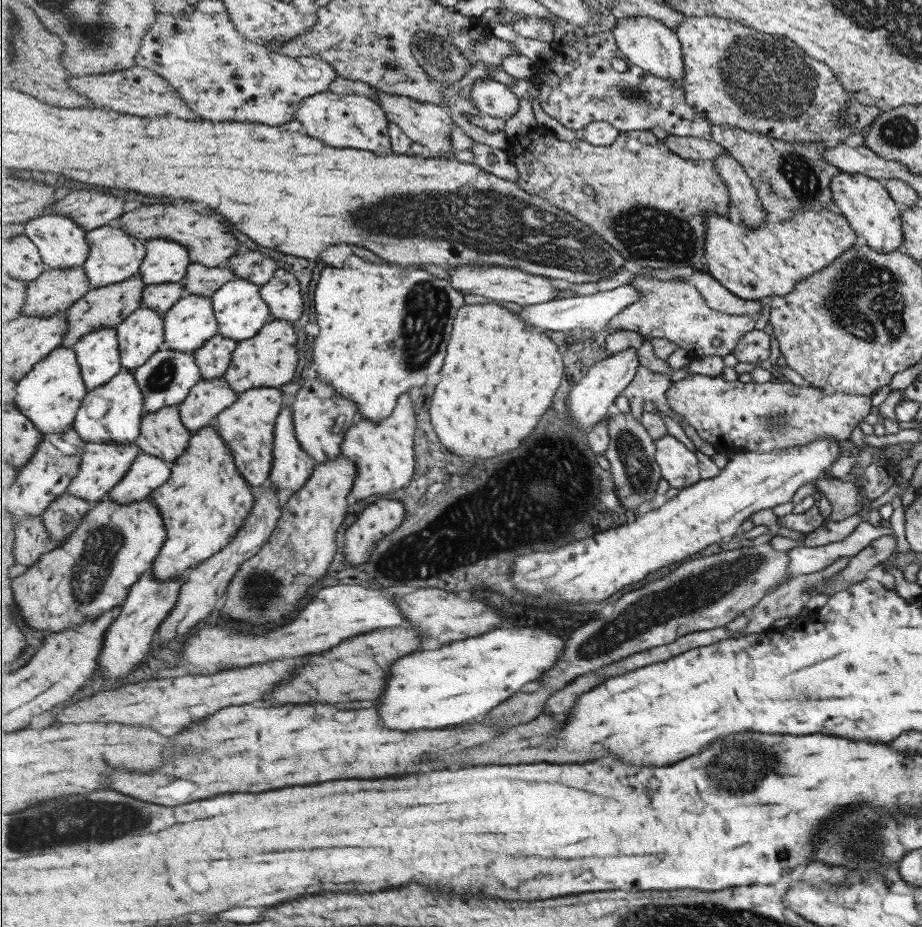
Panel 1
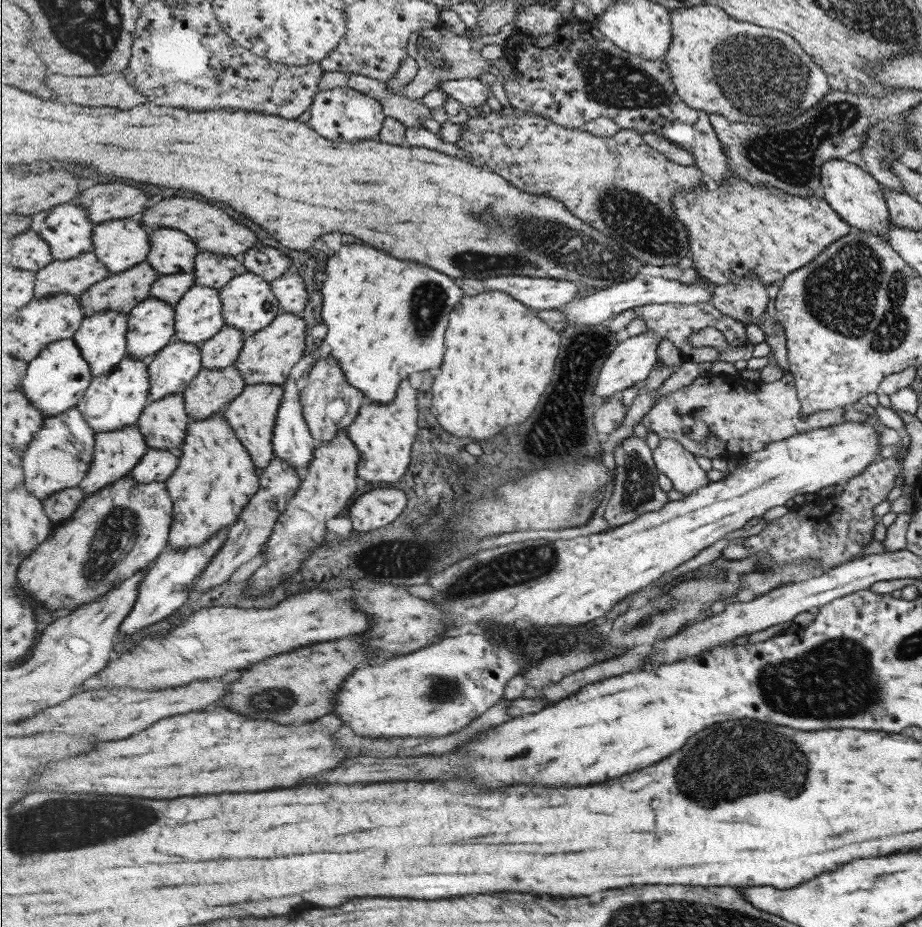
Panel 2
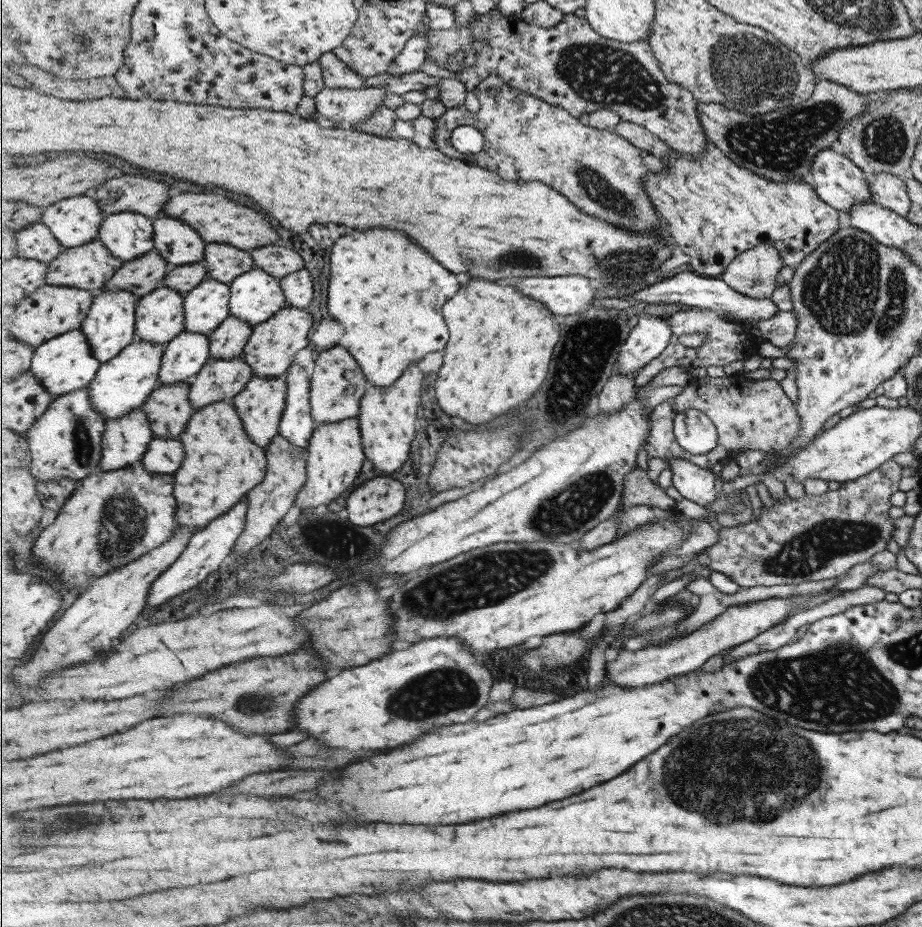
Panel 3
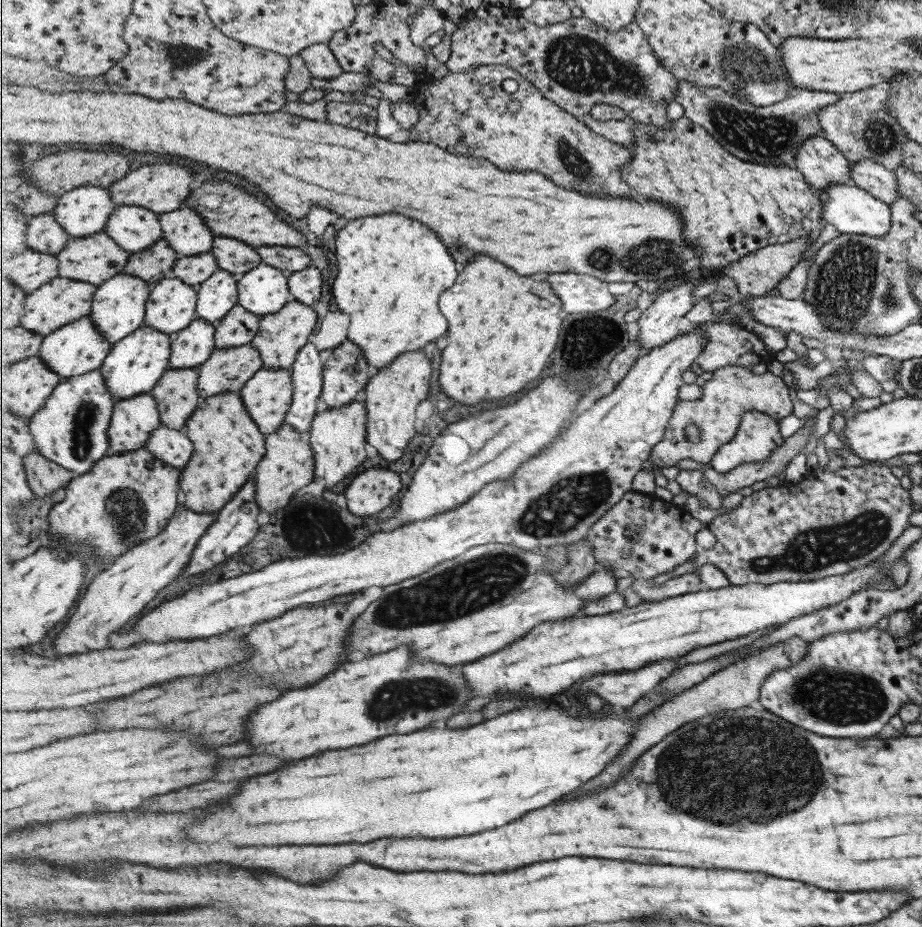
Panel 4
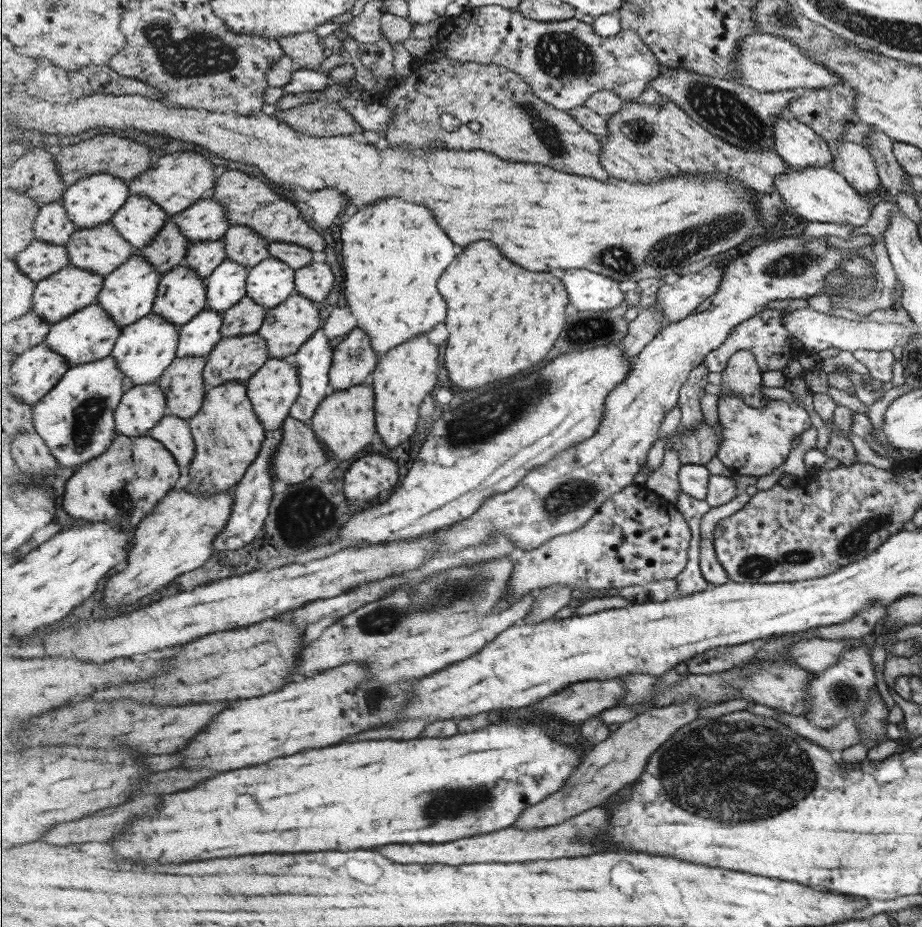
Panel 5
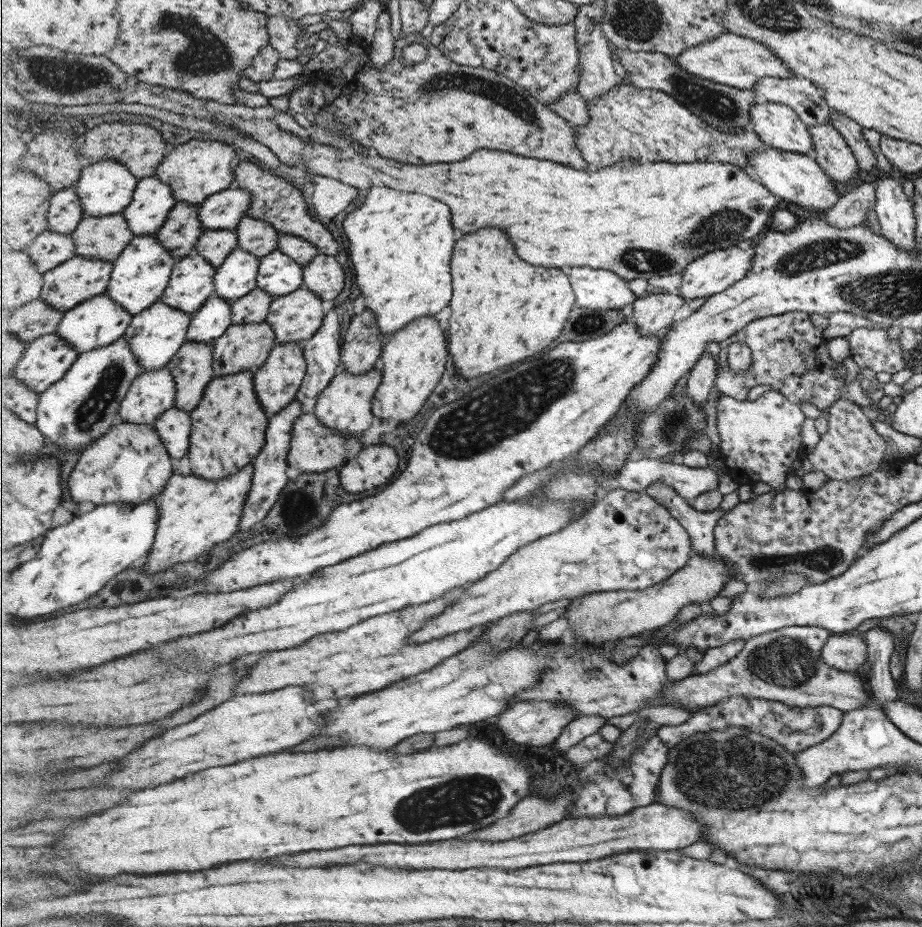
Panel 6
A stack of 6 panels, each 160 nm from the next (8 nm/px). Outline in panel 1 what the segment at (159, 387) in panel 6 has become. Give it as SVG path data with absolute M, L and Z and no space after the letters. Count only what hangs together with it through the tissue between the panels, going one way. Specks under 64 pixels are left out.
M87 443L83 452L82 465L79 474L74 478L68 492L73 496L86 501L98 503L105 500L105 496L115 488L130 472L131 466L140 456L142 451L135 444L125 446L125 444L93 444Z

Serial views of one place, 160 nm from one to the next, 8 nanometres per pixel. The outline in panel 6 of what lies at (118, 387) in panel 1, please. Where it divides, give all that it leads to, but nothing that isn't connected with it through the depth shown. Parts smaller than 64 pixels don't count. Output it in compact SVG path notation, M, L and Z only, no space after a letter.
M157 301L142 313L134 315L134 320L128 326L125 338L131 343L131 348L142 366L143 372L162 369L169 365L178 350L187 341L192 315L184 310L173 308L166 302Z

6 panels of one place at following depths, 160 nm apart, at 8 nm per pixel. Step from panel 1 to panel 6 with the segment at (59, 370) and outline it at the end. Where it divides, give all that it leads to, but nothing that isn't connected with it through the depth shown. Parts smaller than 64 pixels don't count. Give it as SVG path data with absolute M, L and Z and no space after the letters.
M105 292L68 310L62 318L56 333L59 334L59 336L62 336L81 354L118 341L127 332L128 326L133 320L134 315L132 315L124 306L115 302L115 299L111 298L109 293Z

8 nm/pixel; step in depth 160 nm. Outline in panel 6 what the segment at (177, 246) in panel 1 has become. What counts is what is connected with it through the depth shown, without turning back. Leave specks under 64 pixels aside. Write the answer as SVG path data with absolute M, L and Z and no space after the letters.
M239 187L222 190L199 206L200 221L205 230L236 230L253 201L250 190Z

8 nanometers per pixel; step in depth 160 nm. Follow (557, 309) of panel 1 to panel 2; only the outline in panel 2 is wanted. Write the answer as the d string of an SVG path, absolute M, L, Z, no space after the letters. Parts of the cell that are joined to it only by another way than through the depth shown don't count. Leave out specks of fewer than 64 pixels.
M638 273L629 282L623 282L609 288L600 289L599 292L587 295L583 299L576 299L559 311L566 316L567 324L574 326L595 326L607 323L609 320L625 312L625 310L638 309L641 306L653 304L667 304L682 302L683 304L697 304L698 302L711 302L713 287L706 279L698 278L697 282L688 285L681 281L668 280L659 276L649 276Z

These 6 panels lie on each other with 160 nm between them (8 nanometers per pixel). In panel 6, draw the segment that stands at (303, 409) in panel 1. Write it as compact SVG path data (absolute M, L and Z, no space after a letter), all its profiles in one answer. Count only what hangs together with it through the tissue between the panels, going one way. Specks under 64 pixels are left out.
M366 309L360 315L353 316L349 328L344 335L344 340L344 368L351 374L363 374L380 366L383 349L387 341L385 341L385 336L383 336L381 327L379 326L378 318L373 311Z

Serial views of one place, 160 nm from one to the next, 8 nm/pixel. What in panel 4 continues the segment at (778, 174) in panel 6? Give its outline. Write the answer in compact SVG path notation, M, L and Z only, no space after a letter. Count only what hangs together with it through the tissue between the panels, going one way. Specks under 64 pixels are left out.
M852 184L827 186L827 190L815 191L822 203L822 220L831 224L840 234L862 234L863 238L883 236L890 227L889 205L873 198L868 192Z

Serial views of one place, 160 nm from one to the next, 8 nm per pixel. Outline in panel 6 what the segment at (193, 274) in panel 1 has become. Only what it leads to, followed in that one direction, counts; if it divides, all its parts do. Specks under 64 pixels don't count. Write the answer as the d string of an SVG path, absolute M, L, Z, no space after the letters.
M245 216L236 229L239 248L258 256L260 259L278 248L281 234L270 223Z

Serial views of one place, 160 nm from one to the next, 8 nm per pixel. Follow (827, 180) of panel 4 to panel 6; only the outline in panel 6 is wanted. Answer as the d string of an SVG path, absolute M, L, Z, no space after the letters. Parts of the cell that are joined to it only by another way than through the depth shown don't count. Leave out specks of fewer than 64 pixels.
M758 101L753 109L754 130L767 147L783 152L813 153L813 141L807 126L790 106Z

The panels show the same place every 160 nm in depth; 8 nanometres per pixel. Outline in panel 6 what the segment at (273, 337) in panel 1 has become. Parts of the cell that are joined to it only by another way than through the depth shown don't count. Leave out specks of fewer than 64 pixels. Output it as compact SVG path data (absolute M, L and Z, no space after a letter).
M301 288L287 296L276 297L267 322L274 327L277 344L310 339L322 328L327 303L315 291Z

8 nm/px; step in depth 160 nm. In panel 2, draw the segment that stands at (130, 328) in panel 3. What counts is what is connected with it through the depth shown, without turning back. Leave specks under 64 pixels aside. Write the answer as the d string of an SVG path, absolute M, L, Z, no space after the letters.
M99 311L86 317L82 322L73 339L91 365L94 378L110 373L129 356L127 340L129 330L128 314L121 311Z

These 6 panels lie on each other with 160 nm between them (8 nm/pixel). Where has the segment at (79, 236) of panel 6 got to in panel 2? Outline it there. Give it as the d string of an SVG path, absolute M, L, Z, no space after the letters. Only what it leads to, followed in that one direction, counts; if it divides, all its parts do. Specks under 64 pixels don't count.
M94 250L81 257L54 260L37 273L35 299L53 297L59 293L81 297L87 289L111 274Z

